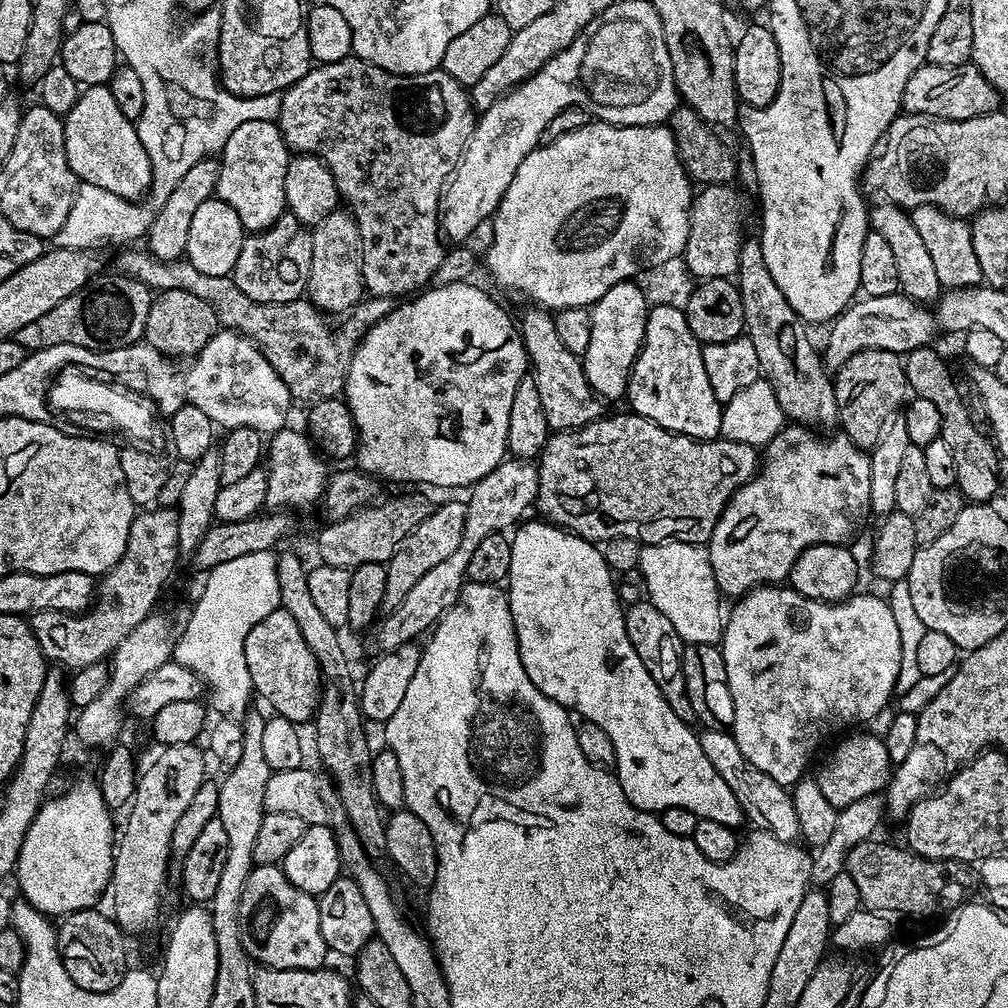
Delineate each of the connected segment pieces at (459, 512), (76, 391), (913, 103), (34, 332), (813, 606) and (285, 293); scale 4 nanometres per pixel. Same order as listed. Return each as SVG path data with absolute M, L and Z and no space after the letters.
M463 499L448 500L445 504L437 503L426 520L397 546L392 559L386 564L388 574L384 595L385 609L391 610L398 607L406 598L406 594L414 590L414 585L422 579L422 574L434 570L438 562L450 558L450 554L458 550L458 542L462 542L462 530L466 526L467 513L468 505Z
M69 364L55 377L48 391L49 407L56 412L61 408L78 408L78 410L106 410L116 418L117 424L124 424L124 432L128 436L140 438L142 442L150 439L156 428L156 420L160 418L159 407L145 393L130 391L115 383L100 379L86 373L78 364Z
M969 62L959 66L938 66L923 63L906 82L900 103L905 113L913 116L931 116L934 120L965 120L984 116L1001 107L1002 97L987 78Z
M101 275L93 279L87 288L79 288L70 294L70 298L62 298L54 310L46 310L42 318L22 326L14 338L25 350L73 344L101 352L141 343L144 340L146 320L150 318L153 289L133 276L111 275Z
M761 586L744 593L735 601L732 613L727 613L722 633L722 651L726 662L726 678L730 686L730 694L734 698L734 722L730 729L732 737L738 742L738 750L746 754L746 758L762 774L770 774L774 782L785 786L799 783L812 755L820 748L820 743L835 730L839 724L860 724L868 722L880 710L889 707L890 699L896 691L899 667L902 666L902 641L899 637L898 625L891 613L889 601L880 596L860 596L853 594L846 602L829 602L827 600L811 600L798 594L790 586Z
M285 214L264 231L245 235L242 254L238 254L231 278L238 289L254 302L293 303L305 295L311 257L311 231L296 216Z

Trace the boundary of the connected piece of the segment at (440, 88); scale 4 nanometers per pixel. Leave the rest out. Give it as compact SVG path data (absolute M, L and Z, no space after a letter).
M355 58L309 67L308 73L280 96L278 123L285 144L293 153L315 154L327 164L329 170L334 174L339 199L343 203L344 200L348 203L345 204L347 211L351 212L356 219L356 228L360 232L360 276L364 280L364 291L369 297L398 298L398 296L404 295L404 297L407 297L409 294L419 293L433 279L440 263L444 260L446 251L446 244L442 239L442 193L445 184L448 182L448 177L452 175L457 162L460 161L460 155L468 147L468 140L472 136L473 128L476 127L477 119L478 116L472 107L472 97L469 89L454 78L450 78L450 74L437 70L417 76L394 76L391 72L384 72L370 62Z

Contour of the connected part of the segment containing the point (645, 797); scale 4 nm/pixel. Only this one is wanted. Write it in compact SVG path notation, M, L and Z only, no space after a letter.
M543 518L535 519L525 519L511 533L512 554L506 581L516 641L530 682L534 682L546 698L558 702L577 717L584 716L580 718L589 724L602 726L602 730L610 734L616 755L614 775L626 798L630 798L638 810L659 814L667 808L682 806L699 819L739 829L746 817L738 798L734 798L734 790L726 786L722 774L710 766L710 758L702 754L699 735L695 731L692 733L685 720L670 710L666 698L662 698L662 690L654 678L650 678L650 670L646 670L626 634L626 608L620 602L618 584L612 581L614 573L604 561L603 551L593 541L583 540L566 528L559 528Z

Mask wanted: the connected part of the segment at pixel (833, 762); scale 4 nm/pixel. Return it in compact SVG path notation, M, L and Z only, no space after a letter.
M860 730L857 736L848 736L832 752L832 757L814 776L816 784L821 788L827 802L837 810L850 806L867 795L883 793L888 787L889 779L894 771L892 760L881 737L872 735L868 730Z

